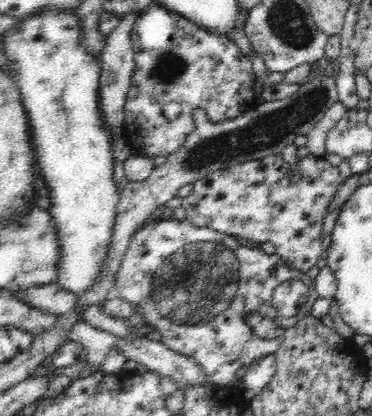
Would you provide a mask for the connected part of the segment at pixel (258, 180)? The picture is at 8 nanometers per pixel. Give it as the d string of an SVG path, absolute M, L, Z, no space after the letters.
M308 153L297 162L302 172L302 179L296 185L289 185L289 163L283 160L282 154L265 155L251 159L243 164L211 172L193 182L193 192L185 198L186 218L196 226L209 227L217 232L231 235L243 242L271 242L276 254L295 269L307 272L309 268L323 262L325 242L320 238L325 211L335 189L343 182L336 166L331 165L324 156Z

